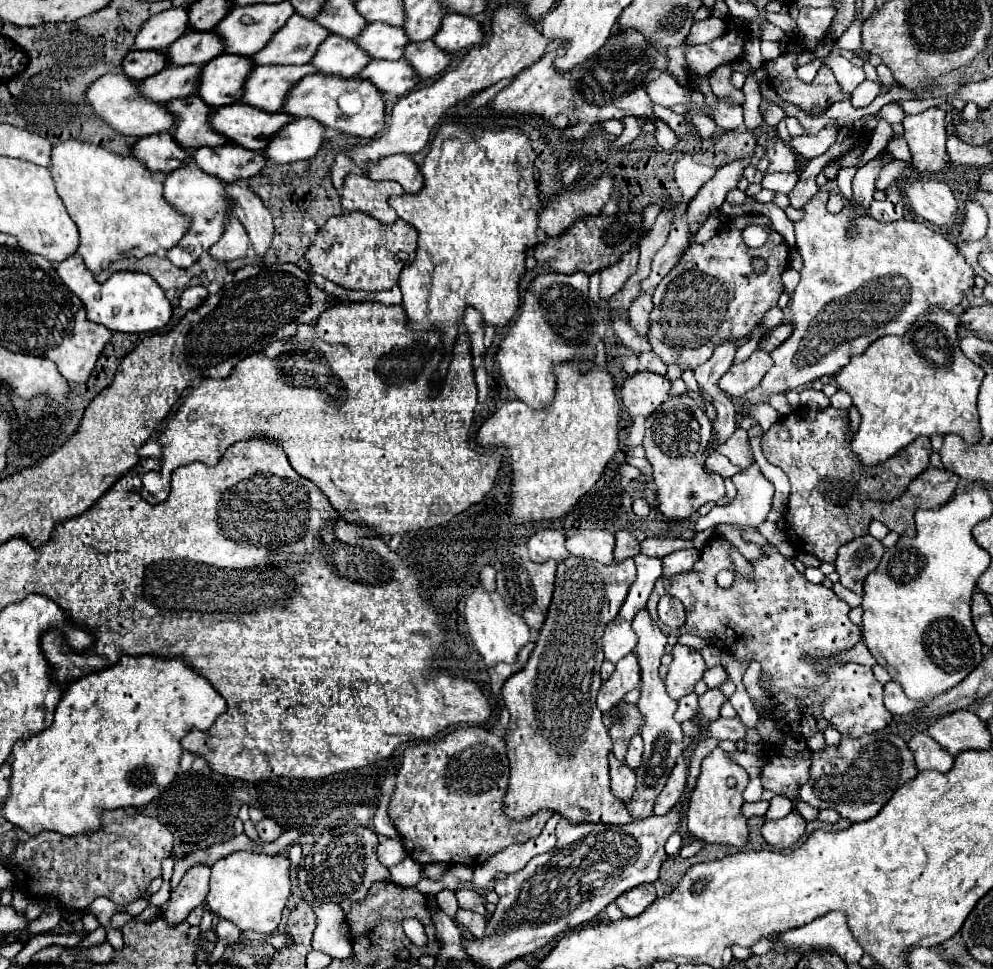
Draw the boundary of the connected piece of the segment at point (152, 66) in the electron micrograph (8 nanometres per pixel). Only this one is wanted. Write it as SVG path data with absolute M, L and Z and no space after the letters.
M130 51L124 57L122 69L124 69L126 77L130 77L134 81L142 81L142 79L162 71L164 65L166 65L166 59L164 59L164 53L160 53L160 51Z

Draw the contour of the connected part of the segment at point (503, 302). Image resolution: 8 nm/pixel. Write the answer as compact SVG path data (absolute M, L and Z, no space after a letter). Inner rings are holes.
M446 121L438 127L434 139L432 139L432 145L430 145L430 153L424 157L424 161L420 163L420 173L422 173L422 179L424 179L424 187L420 193L416 195L408 195L408 193L402 193L398 197L390 197L388 203L390 207L396 209L398 217L408 221L412 227L416 227L418 231L418 247L416 247L416 257L404 265L402 273L400 273L400 279L398 279L398 285L402 289L402 297L404 297L404 309L406 309L406 315L408 315L408 321L410 321L410 327L412 329L430 329L430 327L438 327L444 331L444 345L446 349L450 351L452 345L454 345L454 339L458 335L458 319L464 315L464 307L466 305L472 305L476 307L482 315L484 315L484 321L490 323L490 325L506 325L512 315L516 313L518 309L518 303L520 303L520 297L518 297L518 277L520 273L524 271L524 251L528 247L534 247L538 243L538 209L542 207L540 199L538 199L538 189L536 189L536 181L532 177L532 167L534 167L534 151L532 151L532 145L530 145L530 139L528 135L520 129L520 127L502 127L502 129L482 129L478 125L470 125L470 123L454 123L454 121Z

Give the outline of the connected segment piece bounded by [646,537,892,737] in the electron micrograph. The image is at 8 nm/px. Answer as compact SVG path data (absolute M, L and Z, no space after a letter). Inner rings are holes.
M710 537L700 557L706 563L702 573L682 573L670 579L658 579L648 599L648 611L656 625L666 635L692 633L702 639L712 635L720 645L732 651L740 661L758 661L762 671L772 675L772 687L768 689L772 717L786 735L810 737L816 731L824 731L828 725L838 727L842 735L860 737L884 729L892 721L892 713L882 703L882 683L876 681L872 669L858 663L846 663L838 669L818 677L816 685L804 685L804 653L808 657L830 655L834 651L852 649L862 631L848 619L850 607L836 597L832 589L824 585L808 583L804 575L796 571L790 559L776 553L774 547L764 547L764 557L754 565L756 581L734 577L734 583L722 589L716 583L716 575L722 569L734 569L728 557L730 543L722 537ZM672 595L682 601L686 609L686 623L682 627L668 627L658 617L658 599Z

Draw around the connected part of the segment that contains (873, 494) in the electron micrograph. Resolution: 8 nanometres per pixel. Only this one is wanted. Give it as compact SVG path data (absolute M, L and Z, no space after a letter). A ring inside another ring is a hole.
M796 407L790 415L780 417L762 437L762 451L764 457L780 467L792 485L788 505L786 505L786 537L788 543L798 551L798 553L810 553L816 555L820 561L834 561L838 547L844 543L866 535L868 533L868 519L862 513L862 503L868 499L874 501L890 502L896 497L900 497L912 477L918 477L926 467L928 467L928 457L930 457L930 439L928 437L918 437L908 445L908 449L896 453L896 457L890 457L884 461L884 465L860 465L860 459L852 453L850 447L850 429L848 429L848 411L846 409L836 409L836 407L824 407L824 409L810 409L810 407Z

